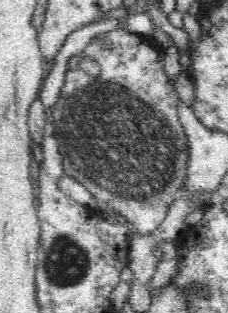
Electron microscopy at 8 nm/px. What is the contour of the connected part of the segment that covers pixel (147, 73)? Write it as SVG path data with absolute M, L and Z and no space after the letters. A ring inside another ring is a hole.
M121 27L100 33L82 52L69 59L63 87L51 109L65 175L79 181L106 210L117 213L135 234L143 236L151 234L165 220L188 174L189 142L178 119L178 93L164 71L164 56L147 36L122 31ZM104 40L110 40L110 47L104 47ZM84 57L90 57L100 66L96 77L80 68ZM88 109L92 115L98 113L98 119L88 119Z

